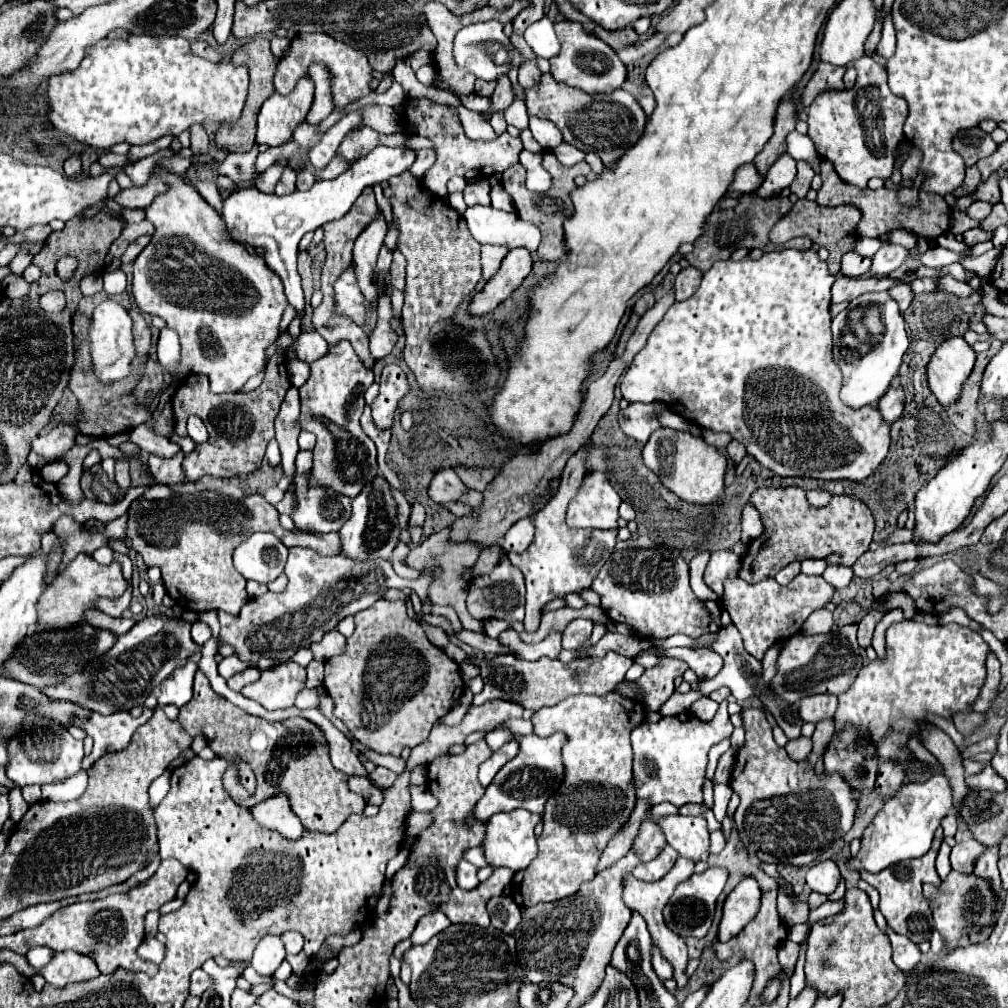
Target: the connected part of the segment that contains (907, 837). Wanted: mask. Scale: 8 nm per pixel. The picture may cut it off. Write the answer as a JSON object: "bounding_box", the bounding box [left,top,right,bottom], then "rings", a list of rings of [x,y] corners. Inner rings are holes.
{"bounding_box":[846,775,952,873],"rings":[[[934,775],[922,783],[906,783],[898,789],[898,793],[886,801],[886,805],[878,811],[872,823],[862,833],[862,845],[856,855],[846,859],[850,871],[870,871],[880,873],[892,863],[922,857],[928,853],[936,827],[942,817],[952,811],[952,789],[944,775]]]}

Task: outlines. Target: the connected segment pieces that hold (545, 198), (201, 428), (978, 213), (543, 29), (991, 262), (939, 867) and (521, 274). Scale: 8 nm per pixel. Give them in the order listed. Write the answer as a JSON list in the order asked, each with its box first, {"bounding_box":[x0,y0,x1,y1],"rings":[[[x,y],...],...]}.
[{"bounding_box":[502,153,590,261],"rings":[[[548,153],[544,157],[544,167],[546,171],[552,175],[552,187],[544,193],[532,193],[526,189],[524,185],[524,177],[526,177],[526,171],[524,167],[518,163],[510,169],[506,169],[506,173],[502,173],[502,187],[510,193],[510,197],[514,199],[514,205],[516,205],[516,211],[518,211],[518,217],[522,217],[524,221],[530,221],[534,223],[540,231],[542,231],[542,243],[538,247],[538,257],[542,261],[560,261],[566,253],[564,253],[564,245],[562,245],[562,237],[564,237],[564,229],[562,229],[562,223],[566,221],[566,217],[570,217],[572,213],[572,203],[570,203],[570,191],[576,187],[574,183],[574,177],[576,175],[584,175],[584,173],[590,173],[590,167],[580,161],[572,167],[564,167],[562,163],[558,163],[558,159]]]},{"bounding_box":[187,415,208,443],"rings":[[[191,415],[187,420],[188,436],[196,443],[204,443],[208,440],[208,431],[204,422],[198,416]]]},{"bounding_box":[966,201,992,221],"rings":[[[976,201],[976,203],[972,203],[972,207],[966,211],[968,213],[968,217],[972,217],[972,219],[976,219],[976,221],[982,221],[982,219],[986,219],[986,215],[992,211],[992,203],[982,203],[982,201]]]},{"bounding_box":[524,17,560,59],"rings":[[[548,17],[540,19],[538,23],[532,23],[526,31],[524,31],[524,39],[526,43],[530,45],[530,49],[544,57],[544,59],[550,59],[552,55],[558,53],[560,49],[560,43],[556,39],[556,33],[554,33],[554,27],[552,27],[552,21]]]},{"bounding_box":[960,249,1001,279],"rings":[[[990,249],[990,251],[986,251],[984,255],[980,255],[980,257],[962,259],[960,264],[966,267],[966,269],[976,271],[982,279],[988,279],[995,269],[1000,254],[1001,251],[998,249]]]},{"bounding_box":[936,843,950,879],"rings":[[[942,843],[938,851],[938,857],[936,857],[936,871],[940,875],[940,879],[946,879],[946,875],[950,873],[950,861],[948,861],[948,855],[950,855],[950,847],[946,843]]]},{"bounding_box":[468,249,532,317],"rings":[[[512,249],[498,269],[498,273],[476,293],[468,305],[470,315],[482,317],[490,313],[498,303],[510,297],[510,293],[524,281],[532,269],[532,255],[528,249]]]}]

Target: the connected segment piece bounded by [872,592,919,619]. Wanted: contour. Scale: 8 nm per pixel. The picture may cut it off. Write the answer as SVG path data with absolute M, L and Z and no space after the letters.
M894 592L888 595L886 601L883 603L874 602L872 607L882 609L883 611L886 611L886 609L901 608L904 612L905 619L912 619L919 612L914 600L903 592Z

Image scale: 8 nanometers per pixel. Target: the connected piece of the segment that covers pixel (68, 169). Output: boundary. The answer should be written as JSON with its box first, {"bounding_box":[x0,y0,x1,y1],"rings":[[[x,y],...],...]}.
{"bounding_box":[64,157,82,177],"rings":[[[68,157],[64,163],[64,173],[68,177],[76,177],[82,173],[82,159],[80,157]]]}

